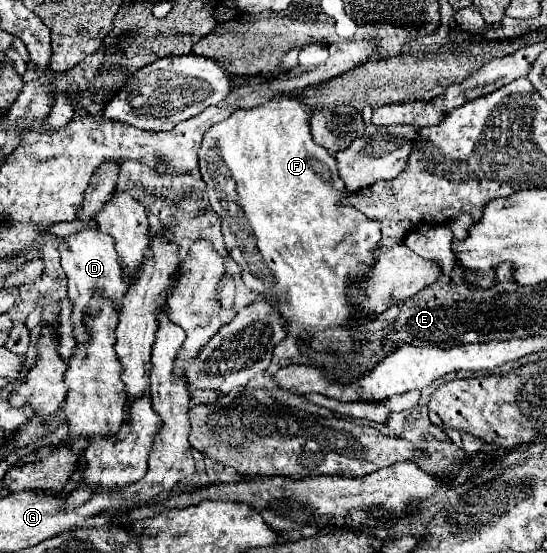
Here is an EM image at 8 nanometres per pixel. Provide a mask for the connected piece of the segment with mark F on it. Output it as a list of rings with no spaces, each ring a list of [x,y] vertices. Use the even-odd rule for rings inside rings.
[[[277,96],[251,110],[237,110],[205,132],[199,150],[199,170],[207,184],[211,208],[221,216],[225,250],[243,268],[245,286],[277,306],[287,336],[305,342],[315,352],[333,352],[349,360],[351,354],[363,350],[363,342],[357,338],[361,332],[355,326],[357,320],[349,318],[345,286],[349,286],[349,274],[365,274],[365,270],[375,266],[373,252],[381,240],[381,224],[341,202],[349,192],[337,172],[335,158],[313,142],[309,118],[309,108],[289,96]]]

